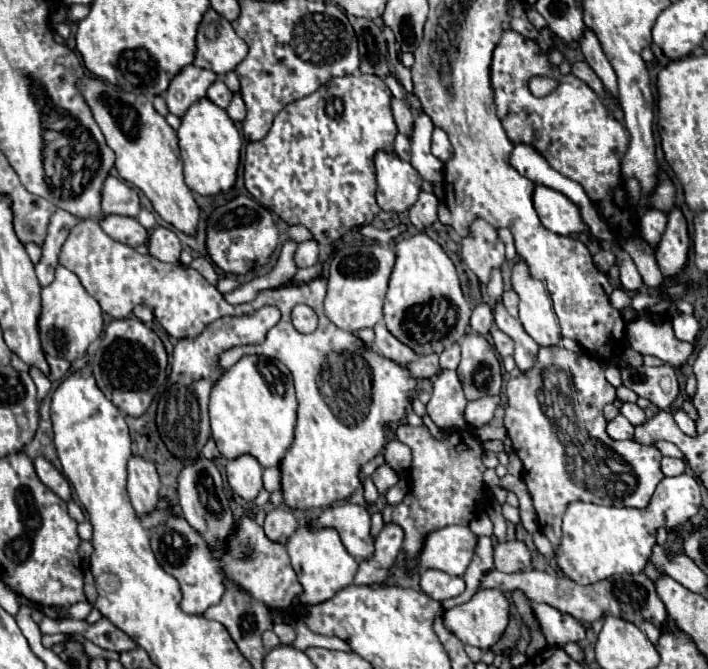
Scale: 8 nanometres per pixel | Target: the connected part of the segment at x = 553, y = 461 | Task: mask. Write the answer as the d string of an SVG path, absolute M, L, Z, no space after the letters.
M540 348L536 366L524 372L516 380L506 384L508 408L504 416L504 426L508 438L512 440L514 452L524 464L528 474L522 474L528 492L534 500L534 510L540 520L542 534L554 544L562 538L562 516L570 502L594 502L602 506L632 506L646 508L658 482L664 478L660 470L662 454L656 446L642 446L636 442L614 442L606 434L606 420L602 408L616 400L616 388L604 378L604 368L598 360L586 354L574 354L566 348Z

